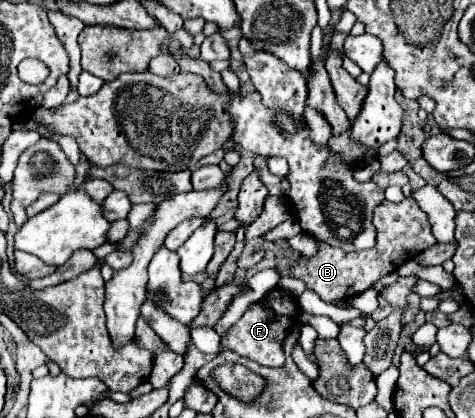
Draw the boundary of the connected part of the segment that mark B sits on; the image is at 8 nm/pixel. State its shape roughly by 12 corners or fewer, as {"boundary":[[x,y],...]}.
{"boundary":[[413,197],[375,207],[373,249],[317,241],[291,261],[325,303],[373,289],[435,245]]}

